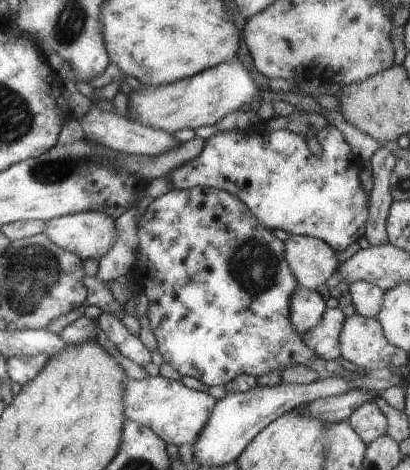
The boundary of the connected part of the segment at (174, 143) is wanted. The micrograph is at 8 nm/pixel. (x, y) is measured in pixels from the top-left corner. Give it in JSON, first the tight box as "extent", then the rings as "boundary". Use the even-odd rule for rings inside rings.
{"extent":[80,106,181,156],"boundary":[[[92,106],[90,113],[80,123],[85,133],[85,139],[92,141],[92,143],[102,144],[123,154],[157,156],[175,150],[181,143],[170,132],[155,130],[153,127],[145,126],[117,113],[102,111],[95,106]]]}

